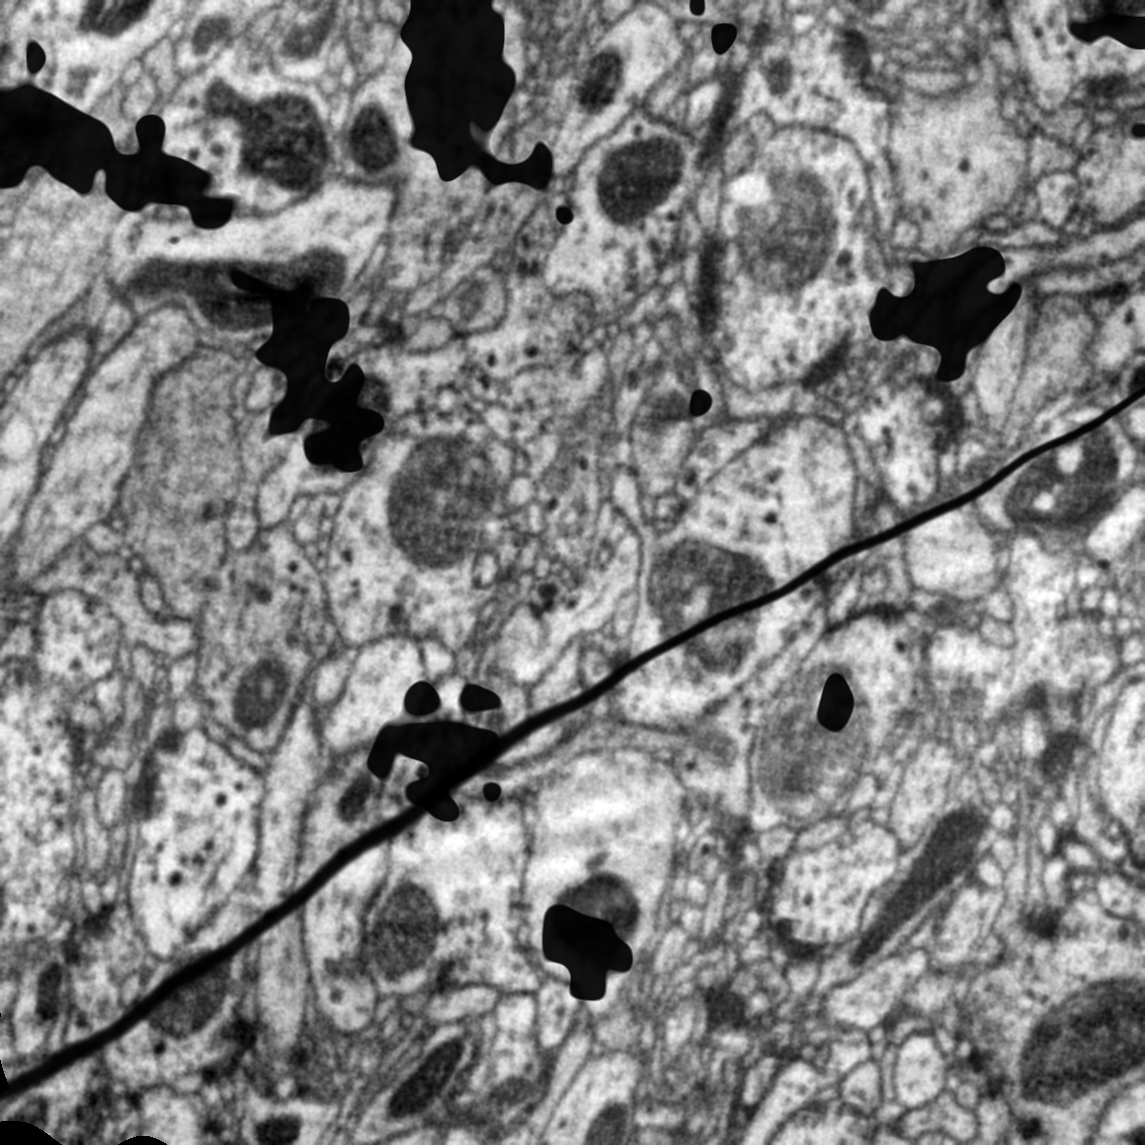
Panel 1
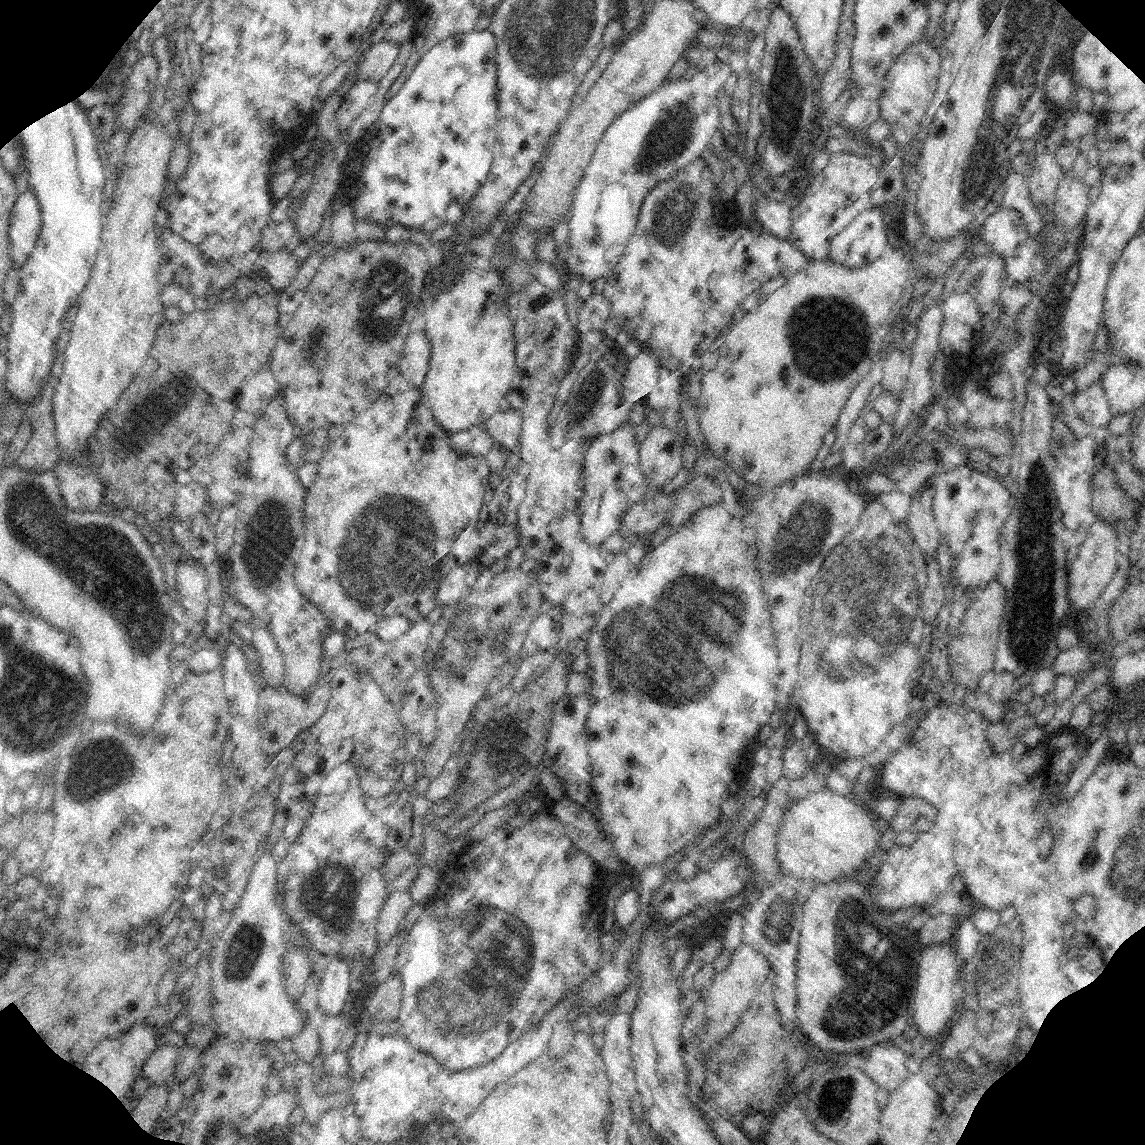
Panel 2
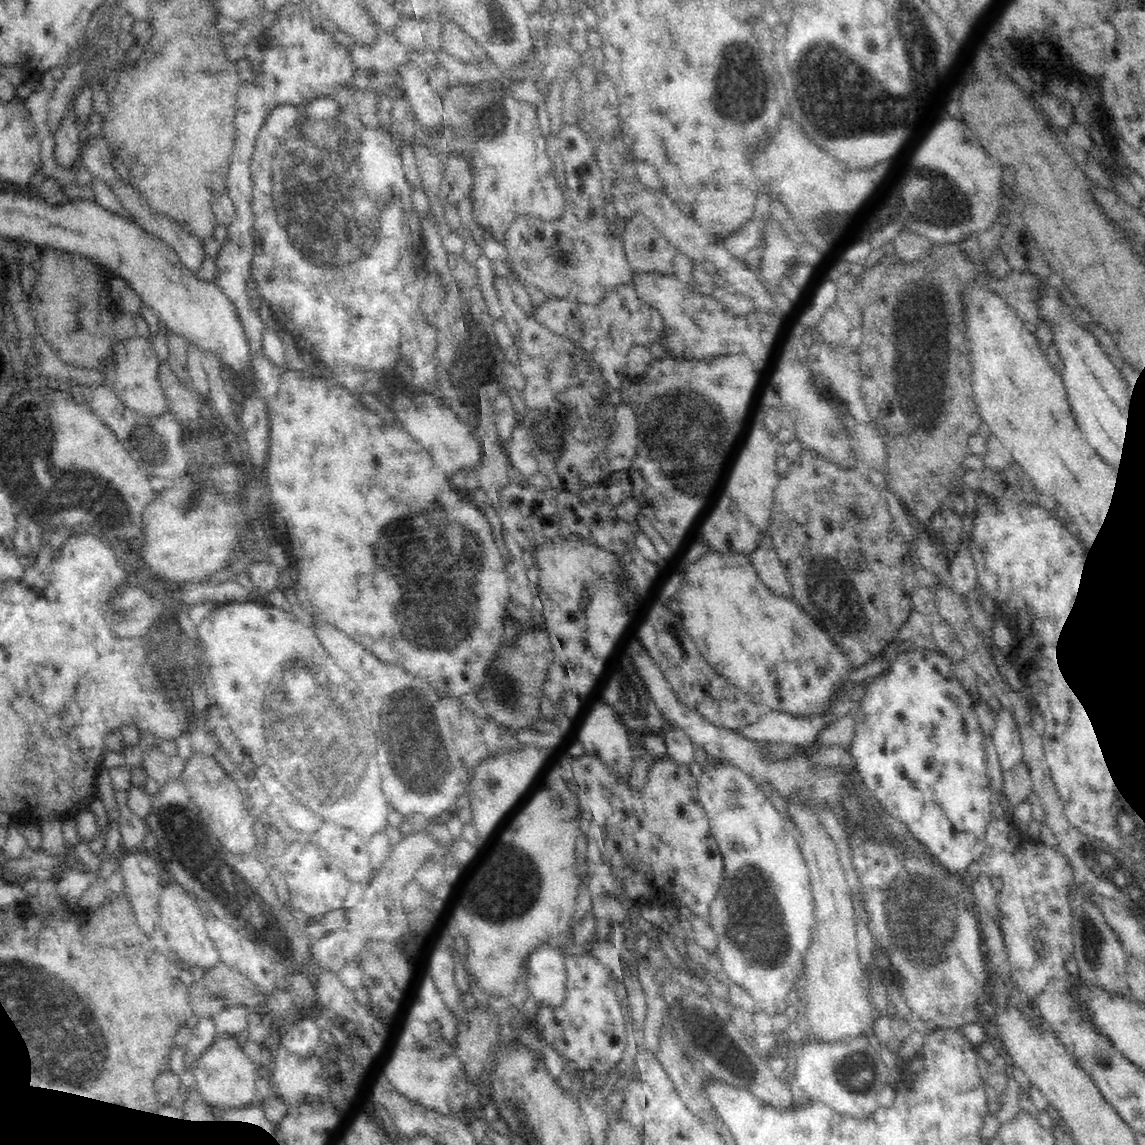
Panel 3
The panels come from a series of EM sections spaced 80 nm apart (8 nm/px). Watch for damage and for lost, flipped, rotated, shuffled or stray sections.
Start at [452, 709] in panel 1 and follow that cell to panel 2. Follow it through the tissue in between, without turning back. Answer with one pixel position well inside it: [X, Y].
[503, 428]

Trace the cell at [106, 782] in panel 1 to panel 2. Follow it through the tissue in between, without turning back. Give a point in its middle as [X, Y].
[360, 96]

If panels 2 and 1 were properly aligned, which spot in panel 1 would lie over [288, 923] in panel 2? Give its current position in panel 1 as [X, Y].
[617, 133]

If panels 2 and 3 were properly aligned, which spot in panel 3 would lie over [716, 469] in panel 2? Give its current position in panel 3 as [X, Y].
[521, 728]

